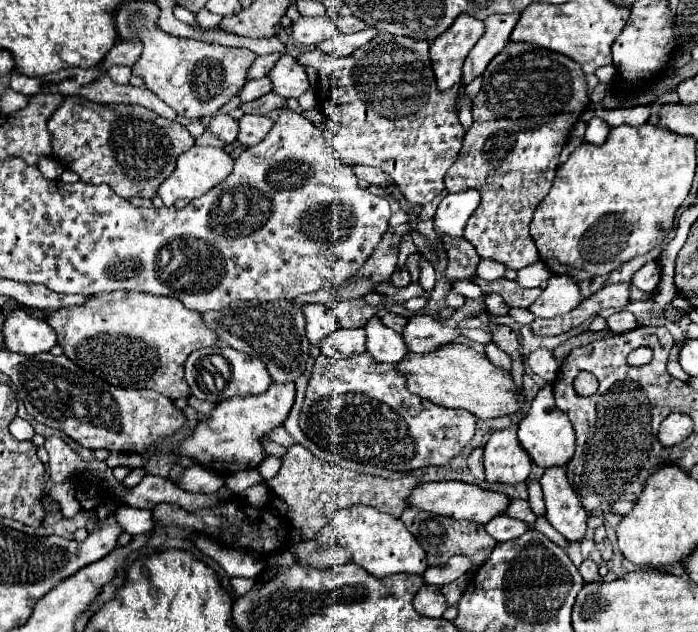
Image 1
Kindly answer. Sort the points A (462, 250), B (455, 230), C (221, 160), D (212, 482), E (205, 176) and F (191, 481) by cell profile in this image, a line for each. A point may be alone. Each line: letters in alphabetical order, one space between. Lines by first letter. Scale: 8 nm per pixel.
A
B
C E
D F

